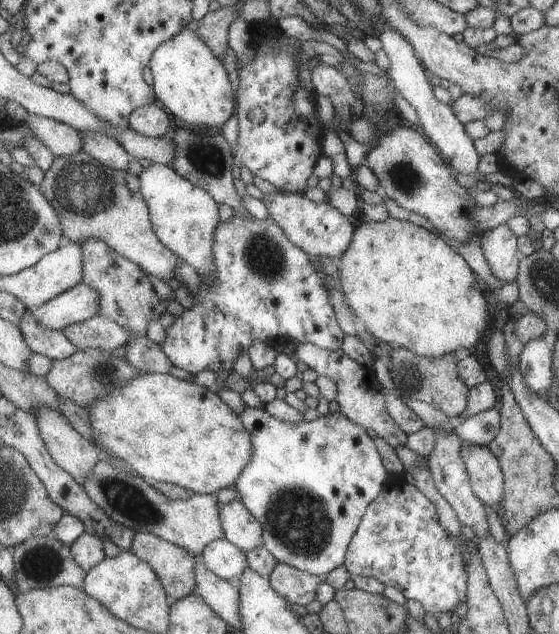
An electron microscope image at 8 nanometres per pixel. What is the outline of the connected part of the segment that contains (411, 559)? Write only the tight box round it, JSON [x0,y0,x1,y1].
[343,479,475,617]

